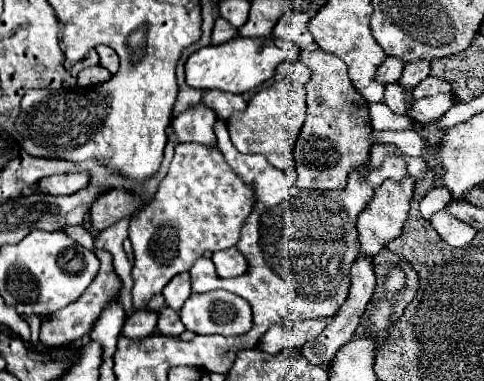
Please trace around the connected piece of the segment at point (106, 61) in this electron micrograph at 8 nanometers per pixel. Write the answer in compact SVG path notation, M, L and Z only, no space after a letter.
M97 46L95 50L99 54L99 64L103 68L107 68L111 74L115 74L117 68L119 68L119 56L117 56L117 52L113 52L109 46Z

